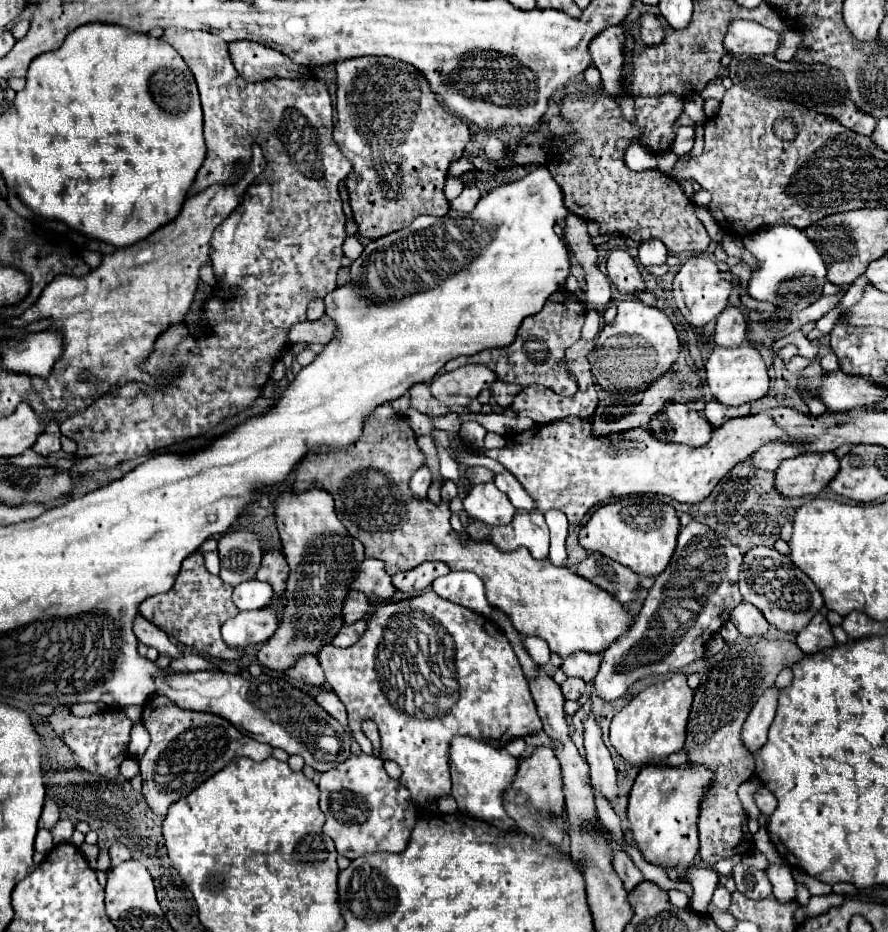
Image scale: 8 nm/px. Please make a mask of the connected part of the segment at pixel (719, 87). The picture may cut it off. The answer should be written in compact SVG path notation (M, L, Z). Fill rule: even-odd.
M710 83L706 86L706 88L702 91L700 95L701 98L704 99L704 101L710 97L720 97L720 99L722 99L725 92L726 89L722 84Z

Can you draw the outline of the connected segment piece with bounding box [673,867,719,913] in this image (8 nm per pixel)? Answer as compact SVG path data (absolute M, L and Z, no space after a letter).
M689 867L685 871L677 871L673 875L673 879L683 879L687 883L693 885L693 909L697 913L705 913L711 897L713 897L713 891L717 889L719 885L719 875L715 869L697 869L697 867Z

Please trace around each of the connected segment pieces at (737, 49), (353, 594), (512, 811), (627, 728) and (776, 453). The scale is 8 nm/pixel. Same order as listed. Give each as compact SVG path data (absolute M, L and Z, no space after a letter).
M733 19L723 39L725 51L733 57L775 53L777 45L779 45L779 33L747 19Z
M349 591L347 597L345 597L345 603L343 603L343 613L341 613L343 621L347 625L351 625L351 623L363 619L367 609L369 609L367 597L361 591Z
M537 747L529 759L519 763L513 783L503 795L503 809L517 823L521 831L533 839L545 839L557 849L561 849L561 839L565 837L565 803L563 803L563 777L561 765L555 753L547 747Z
M675 673L663 683L649 685L613 717L609 741L627 763L663 763L663 759L667 759L671 753L679 751L685 745L691 703L693 689L687 685L687 675L683 673Z
M771 443L769 447L761 447L751 457L751 465L755 469L775 471L783 459L791 459L795 455L801 455L801 453L803 453L803 449L795 443Z

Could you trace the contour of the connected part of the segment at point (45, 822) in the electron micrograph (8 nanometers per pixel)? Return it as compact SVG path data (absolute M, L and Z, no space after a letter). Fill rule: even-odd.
M47 799L45 807L43 807L43 813L39 817L39 827L51 829L57 821L59 821L59 807L57 807L57 803L53 799Z

